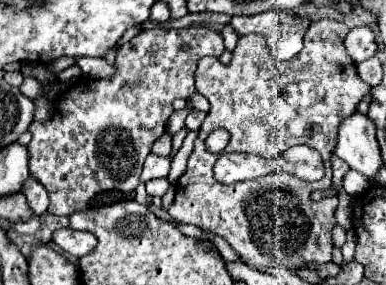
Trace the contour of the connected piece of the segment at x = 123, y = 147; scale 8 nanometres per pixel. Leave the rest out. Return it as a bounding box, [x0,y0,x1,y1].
[28,25,224,215]

